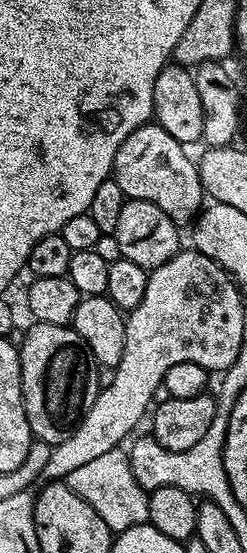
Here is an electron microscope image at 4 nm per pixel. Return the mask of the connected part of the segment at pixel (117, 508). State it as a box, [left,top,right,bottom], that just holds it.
[66,448,149,532]

